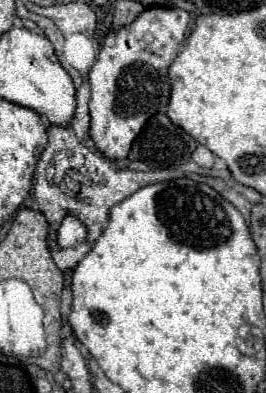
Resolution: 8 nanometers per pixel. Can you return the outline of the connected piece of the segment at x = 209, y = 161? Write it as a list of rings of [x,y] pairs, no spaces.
[[[198,146],[194,152],[192,152],[192,160],[202,166],[202,168],[212,168],[214,166],[214,154],[210,150],[206,150],[204,146]]]

